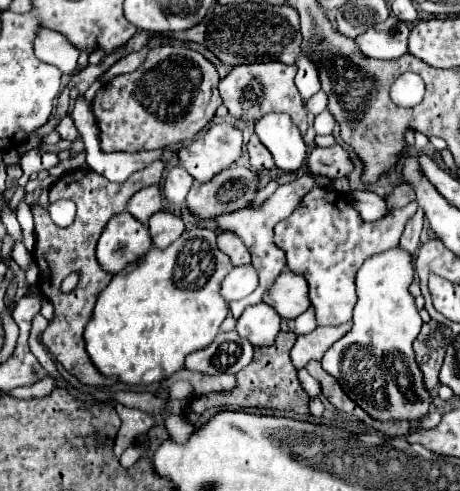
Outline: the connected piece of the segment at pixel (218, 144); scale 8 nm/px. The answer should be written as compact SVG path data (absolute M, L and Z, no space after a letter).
M230 123L212 125L204 135L180 147L180 165L198 181L206 183L230 167L242 153L242 133Z

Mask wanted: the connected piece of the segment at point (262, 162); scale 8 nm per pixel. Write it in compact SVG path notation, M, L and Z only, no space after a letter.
M252 135L248 141L248 153L250 153L250 167L254 171L266 171L274 167L274 159L270 155L270 151L260 143L258 135Z

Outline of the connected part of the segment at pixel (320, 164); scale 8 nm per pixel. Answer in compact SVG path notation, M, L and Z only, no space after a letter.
M334 145L334 147L316 147L310 157L306 159L308 169L316 175L324 175L328 179L340 179L348 177L354 169L350 155L344 147Z

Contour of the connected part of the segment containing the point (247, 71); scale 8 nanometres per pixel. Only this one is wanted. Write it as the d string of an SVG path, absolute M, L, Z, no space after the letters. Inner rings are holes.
M268 61L268 63L256 63L256 65L236 65L224 79L220 79L220 97L230 113L232 119L244 121L254 125L264 117L266 113L286 113L298 125L300 133L304 135L308 129L308 111L304 107L302 95L298 93L294 85L296 67L294 65L282 65L280 61ZM254 85L260 85L262 97L250 99L250 91Z

